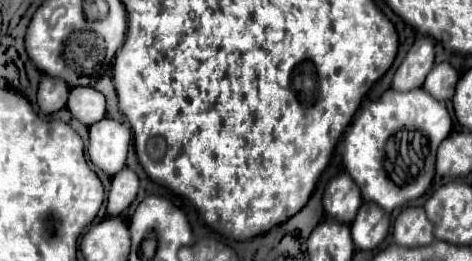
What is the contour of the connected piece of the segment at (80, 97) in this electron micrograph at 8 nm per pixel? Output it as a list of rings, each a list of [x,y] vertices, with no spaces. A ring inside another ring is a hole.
[[[73,87],[67,109],[83,125],[91,127],[105,117],[105,97],[93,87]]]

